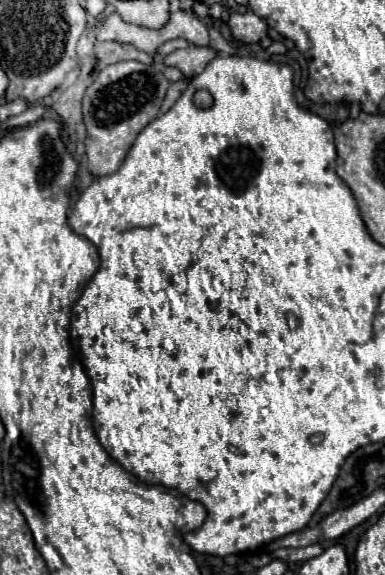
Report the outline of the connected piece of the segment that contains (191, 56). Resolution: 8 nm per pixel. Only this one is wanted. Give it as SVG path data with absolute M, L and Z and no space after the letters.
M188 46L186 50L174 50L164 58L164 66L174 66L178 68L186 80L198 76L206 64L216 56L218 52L212 48L198 48L198 46Z

